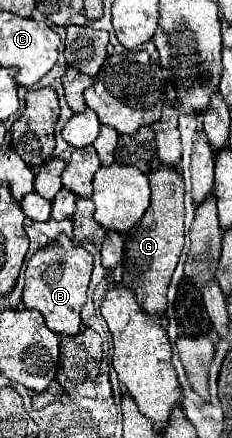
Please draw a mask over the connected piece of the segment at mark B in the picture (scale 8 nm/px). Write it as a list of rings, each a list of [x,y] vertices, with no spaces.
[[[65,233],[39,249],[27,263],[23,303],[27,309],[37,309],[45,317],[47,327],[57,335],[75,335],[81,329],[79,311],[85,303],[89,277],[93,271],[93,255],[75,245]]]

